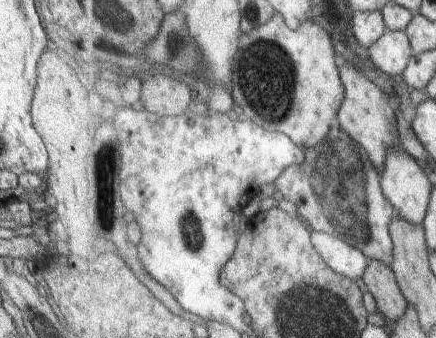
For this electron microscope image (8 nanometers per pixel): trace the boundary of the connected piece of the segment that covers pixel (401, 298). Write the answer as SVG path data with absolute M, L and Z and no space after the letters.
M372 259L364 280L378 302L379 311L387 319L398 322L406 315L412 303L404 293L392 264L383 259Z

